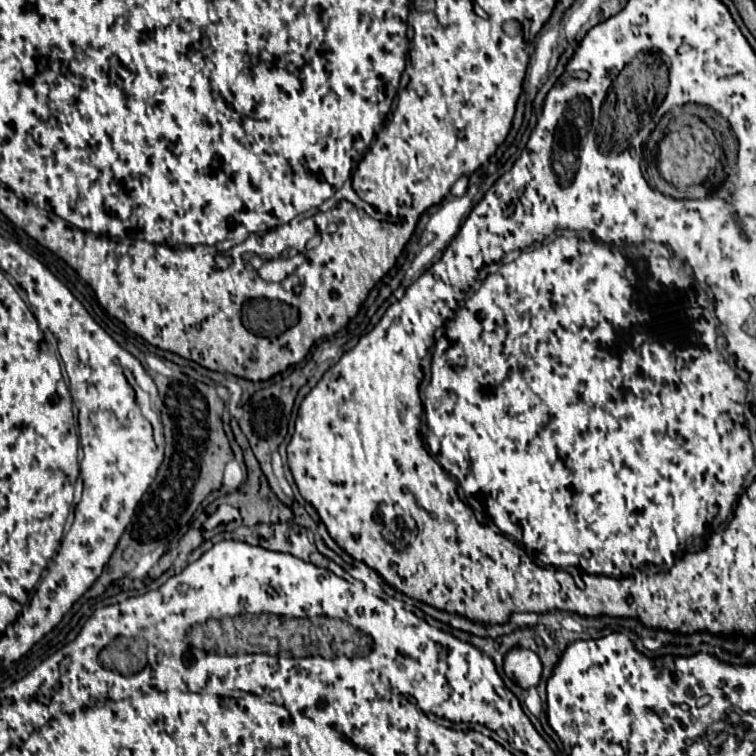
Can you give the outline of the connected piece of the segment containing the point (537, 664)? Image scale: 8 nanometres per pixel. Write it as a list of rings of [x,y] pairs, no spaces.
[[[513,648],[507,652],[505,674],[513,682],[517,682],[523,690],[531,686],[535,688],[541,680],[541,672],[543,672],[543,664],[535,652],[525,650],[525,648]]]

